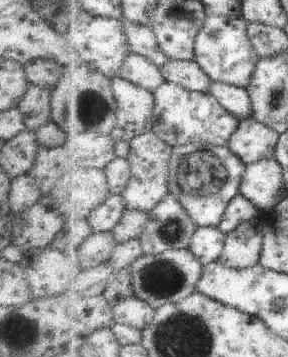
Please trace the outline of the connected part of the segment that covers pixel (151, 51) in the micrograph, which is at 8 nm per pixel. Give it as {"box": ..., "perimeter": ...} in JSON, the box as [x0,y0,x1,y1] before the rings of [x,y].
{"box":[121,16,171,69],"perimeter":[[[124,16],[121,17],[121,21],[129,39],[129,50],[131,53],[147,57],[161,69],[170,61],[171,58],[159,46],[157,35],[151,25],[133,22]]]}

